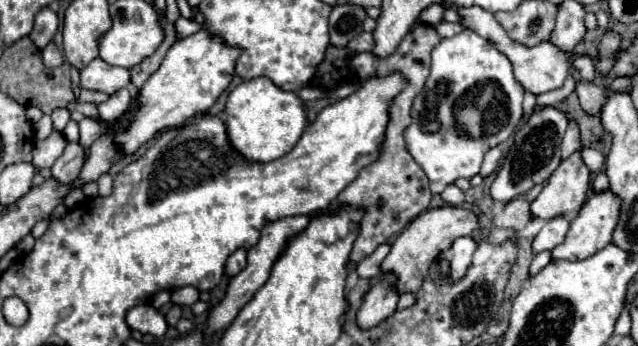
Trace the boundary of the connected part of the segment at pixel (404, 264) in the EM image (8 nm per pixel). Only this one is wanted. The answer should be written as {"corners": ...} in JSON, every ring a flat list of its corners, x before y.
{"corners":[[440,207,440,209,428,209,426,213,422,213,420,217,416,217,394,241,392,251,386,255,386,259,382,261,380,269,382,275,384,273,392,273,396,275,396,293,416,293,424,281,424,277,428,275,428,267,430,263,438,257,440,251,448,249,452,245,452,241,456,237,462,235,472,235,472,231,476,229,478,219,472,211,466,211,462,207]]}

